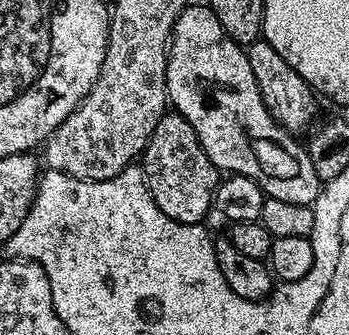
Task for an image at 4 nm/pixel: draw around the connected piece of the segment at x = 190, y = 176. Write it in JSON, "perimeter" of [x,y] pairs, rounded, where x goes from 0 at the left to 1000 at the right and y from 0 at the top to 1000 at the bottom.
{"perimeter":[[[481,328],[461,361],[450,361],[450,385],[438,385],[438,409],[427,409],[407,457],[404,496],[427,576],[473,648],[496,648],[496,660],[510,666],[582,666],[590,657],[593,627],[602,633],[616,603],[616,567],[628,561],[633,513],[610,493],[610,481],[599,481],[587,445],[576,445],[576,421],[553,373],[542,373],[542,361],[530,361],[530,349],[510,331]]]}

